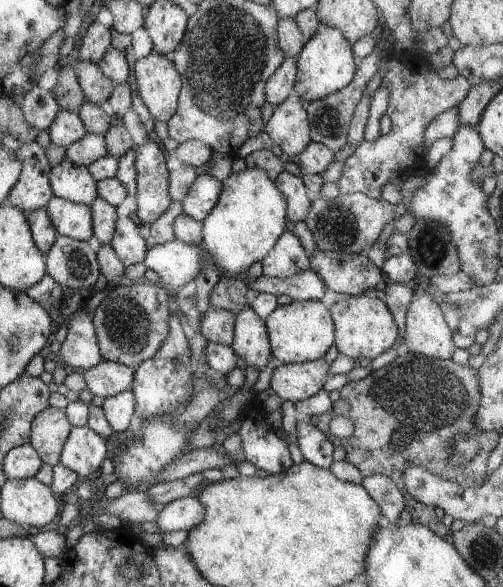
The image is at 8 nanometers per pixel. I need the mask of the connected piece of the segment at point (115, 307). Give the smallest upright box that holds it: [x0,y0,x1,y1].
[92,280,172,368]

